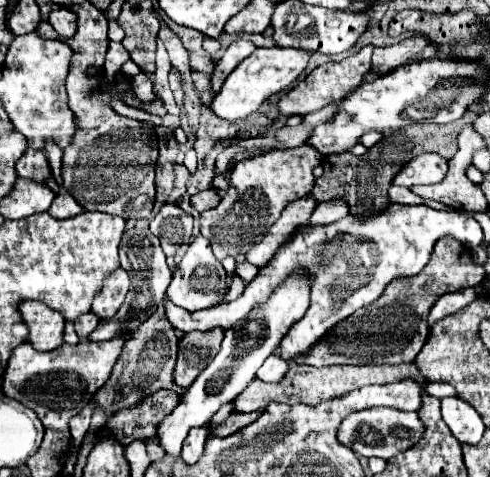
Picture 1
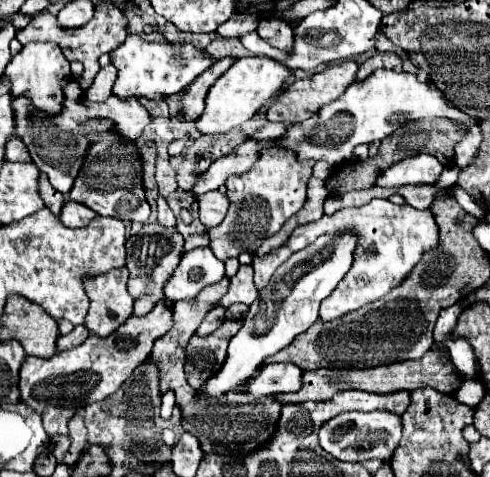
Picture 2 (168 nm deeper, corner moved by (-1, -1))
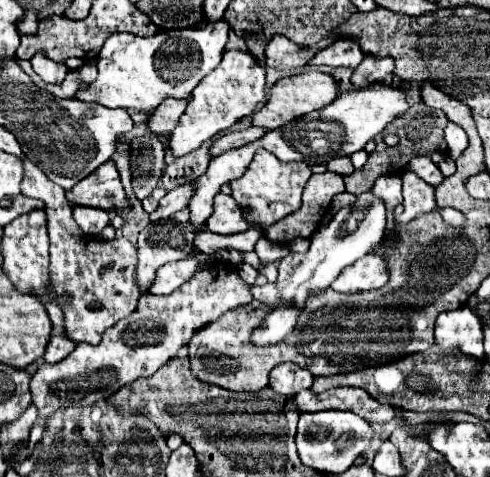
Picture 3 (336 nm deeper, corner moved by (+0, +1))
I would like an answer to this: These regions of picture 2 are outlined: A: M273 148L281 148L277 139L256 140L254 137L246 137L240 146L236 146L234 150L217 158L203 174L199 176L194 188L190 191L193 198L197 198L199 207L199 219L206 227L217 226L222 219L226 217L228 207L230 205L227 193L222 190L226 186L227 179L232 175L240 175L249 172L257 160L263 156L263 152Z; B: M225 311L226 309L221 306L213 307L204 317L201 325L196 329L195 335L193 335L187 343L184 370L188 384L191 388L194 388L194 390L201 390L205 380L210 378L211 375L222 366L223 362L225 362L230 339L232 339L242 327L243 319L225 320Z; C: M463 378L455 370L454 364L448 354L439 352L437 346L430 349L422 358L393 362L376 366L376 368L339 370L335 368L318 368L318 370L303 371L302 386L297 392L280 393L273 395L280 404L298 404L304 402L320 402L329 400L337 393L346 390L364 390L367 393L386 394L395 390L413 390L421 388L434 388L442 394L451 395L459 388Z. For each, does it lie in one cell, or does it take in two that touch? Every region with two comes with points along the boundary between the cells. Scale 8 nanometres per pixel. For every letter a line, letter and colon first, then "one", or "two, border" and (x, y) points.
A: two, border (221, 189), (211, 189), (196, 197)
B: two, border (224, 319), (210, 333), (195, 335)
C: one

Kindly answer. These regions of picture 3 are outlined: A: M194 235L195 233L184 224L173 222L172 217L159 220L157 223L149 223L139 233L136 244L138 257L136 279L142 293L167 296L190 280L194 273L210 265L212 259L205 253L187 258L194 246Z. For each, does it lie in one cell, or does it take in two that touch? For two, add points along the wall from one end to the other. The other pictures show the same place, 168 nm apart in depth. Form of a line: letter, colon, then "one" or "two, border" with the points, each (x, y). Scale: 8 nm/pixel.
A: two, border (186, 257), (168, 261), (159, 267), (152, 281), (145, 289), (146, 292)

